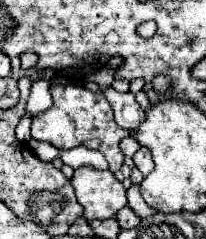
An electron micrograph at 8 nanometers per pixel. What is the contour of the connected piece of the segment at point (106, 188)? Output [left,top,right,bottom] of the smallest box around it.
[72,167,128,221]

